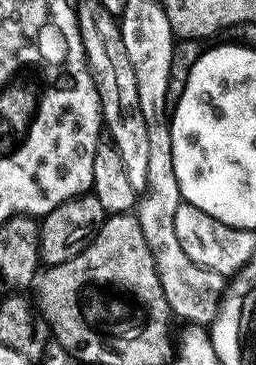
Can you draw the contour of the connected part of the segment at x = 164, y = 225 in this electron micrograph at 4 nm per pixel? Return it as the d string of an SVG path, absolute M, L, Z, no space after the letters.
M158 107L156 111L151 110L146 114L146 133L150 140L148 189L139 200L134 214L138 223L142 225L142 233L146 233L146 243L154 253L158 275L162 281L162 291L166 293L166 301L173 316L177 320L185 319L185 324L204 329L215 323L220 316L222 304L226 299L226 276L214 273L210 269L202 269L202 265L190 261L190 257L186 257L186 252L182 250L177 235L174 234L174 213L178 213L178 205L182 200L178 189L178 177L174 173L169 112Z

